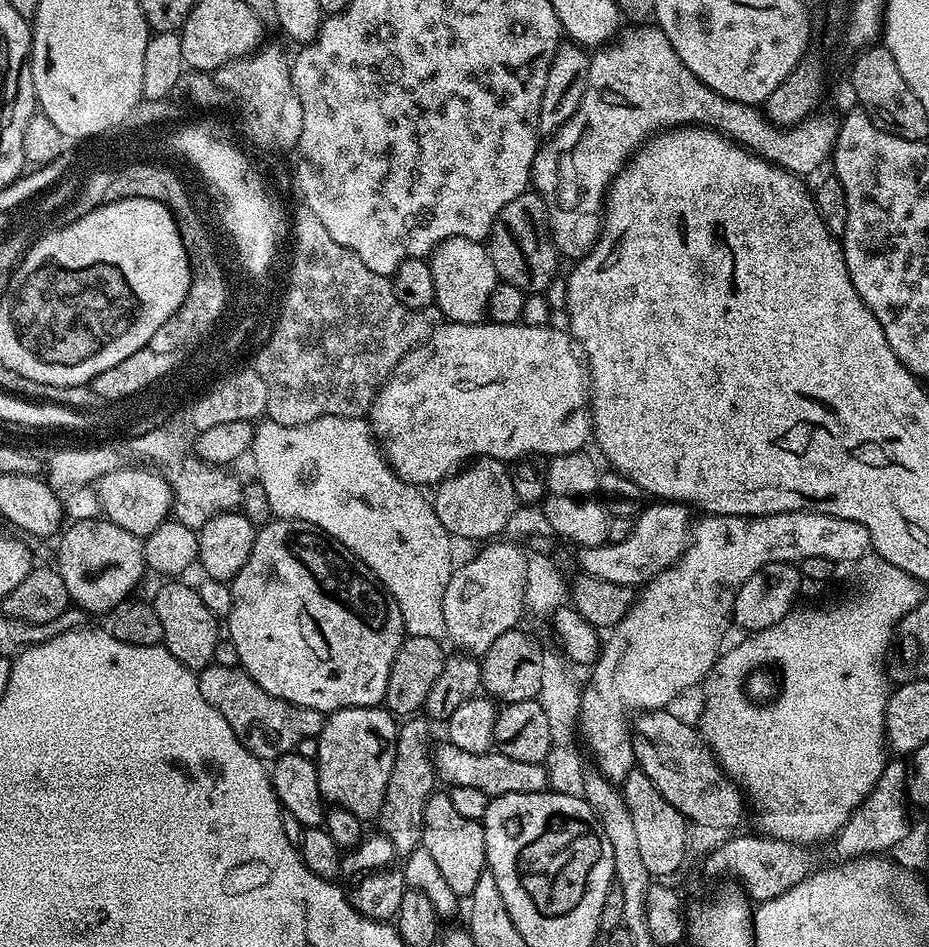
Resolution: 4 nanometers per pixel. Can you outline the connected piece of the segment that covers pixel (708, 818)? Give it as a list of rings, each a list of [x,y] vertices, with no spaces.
[[[648,710],[640,715],[644,716],[635,717],[631,725],[635,767],[658,786],[658,794],[695,827],[739,829],[736,827],[744,820],[746,797],[716,761],[699,731],[672,710]]]

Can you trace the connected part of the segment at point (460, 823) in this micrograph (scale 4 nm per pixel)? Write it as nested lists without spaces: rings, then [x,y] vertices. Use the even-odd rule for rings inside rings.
[[[447,791],[433,792],[426,802],[422,847],[433,856],[434,863],[438,866],[438,871],[442,873],[442,878],[446,878],[450,890],[454,890],[454,894],[461,898],[471,896],[475,883],[486,870],[488,863],[484,853],[486,850],[484,826],[479,820],[471,820],[458,814]]]

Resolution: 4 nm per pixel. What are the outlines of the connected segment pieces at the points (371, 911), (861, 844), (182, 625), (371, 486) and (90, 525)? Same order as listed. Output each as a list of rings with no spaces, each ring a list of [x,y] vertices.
[[[382,834],[365,835],[364,839],[347,849],[340,858],[338,883],[344,889],[344,897],[367,920],[391,921],[398,906],[402,903],[402,894],[406,887],[404,869],[398,859],[396,848]]]
[[[892,758],[885,763],[884,773],[874,782],[874,790],[866,794],[860,806],[850,814],[850,818],[840,828],[835,837],[836,852],[840,858],[855,858],[867,854],[888,854],[912,832],[912,820],[908,817],[908,765],[903,759]]]
[[[164,582],[160,589],[156,592],[156,597],[150,600],[152,608],[158,614],[158,622],[162,622],[162,641],[163,647],[170,654],[174,654],[174,658],[178,662],[182,662],[184,668],[199,670],[208,667],[214,658],[214,646],[222,639],[222,628],[218,623],[216,616],[210,614],[210,610],[206,610],[202,598],[198,598],[195,587],[190,583],[180,584],[184,582]]]
[[[323,416],[302,426],[282,426],[264,418],[256,424],[250,456],[256,459],[256,468],[260,471],[258,483],[266,490],[266,498],[270,498],[273,517],[313,524],[354,553],[394,598],[407,635],[439,641],[445,639],[442,598],[454,571],[453,537],[448,535],[442,522],[438,522],[438,514],[433,510],[429,497],[424,497],[417,485],[407,484],[389,466],[367,419]]]
[[[90,519],[89,521],[73,521],[69,523],[64,529],[63,532],[59,535],[58,541],[58,562],[56,562],[56,569],[62,575],[62,582],[66,585],[66,590],[71,603],[80,608],[81,611],[85,613],[88,612],[105,612],[109,613],[113,611],[117,605],[123,603],[132,593],[130,593],[139,582],[142,574],[145,575],[146,565],[144,562],[144,546],[141,537],[136,536],[134,534],[130,534],[128,530],[122,529],[120,526],[115,526],[114,523],[111,523],[106,519]]]

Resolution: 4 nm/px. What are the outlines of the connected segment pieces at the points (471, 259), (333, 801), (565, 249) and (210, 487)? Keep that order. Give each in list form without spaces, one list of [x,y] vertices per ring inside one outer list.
[[[455,236],[442,242],[431,254],[430,274],[434,276],[434,307],[445,321],[478,324],[487,317],[490,294],[496,289],[498,277],[487,247],[481,241]]]
[[[383,706],[343,708],[325,719],[315,762],[320,794],[329,805],[350,810],[365,822],[371,821],[371,816],[379,817],[386,782],[390,782],[390,770],[394,770],[397,727],[397,717]]]
[[[651,23],[641,24],[644,24],[641,28],[625,27],[611,46],[601,47],[591,53],[588,89],[578,110],[574,110],[565,124],[537,147],[532,163],[531,187],[542,197],[548,209],[548,231],[552,233],[557,253],[563,259],[565,256],[569,262],[584,260],[586,254],[590,254],[600,236],[608,185],[632,159],[636,149],[648,143],[658,132],[685,126],[711,128],[713,132],[727,136],[763,160],[769,160],[771,164],[777,164],[779,168],[785,168],[787,172],[801,178],[808,178],[815,168],[827,165],[832,149],[836,147],[838,124],[835,119],[832,121],[828,116],[813,114],[793,128],[779,128],[769,122],[757,105],[722,98],[722,94],[710,90],[706,82],[694,78],[694,74],[686,70],[686,62],[682,62],[674,46],[670,46],[670,38],[666,38],[666,34]]]
[[[161,426],[152,429],[142,437],[131,440],[130,450],[136,456],[141,456],[141,461],[155,464],[155,467],[166,477],[168,485],[172,488],[171,515],[178,522],[199,530],[210,518],[223,512],[237,511],[242,502],[244,484],[236,476],[231,476],[231,471],[223,467],[207,464],[195,454],[184,456],[190,452],[184,444],[180,444],[180,436],[171,432],[171,427]]]

